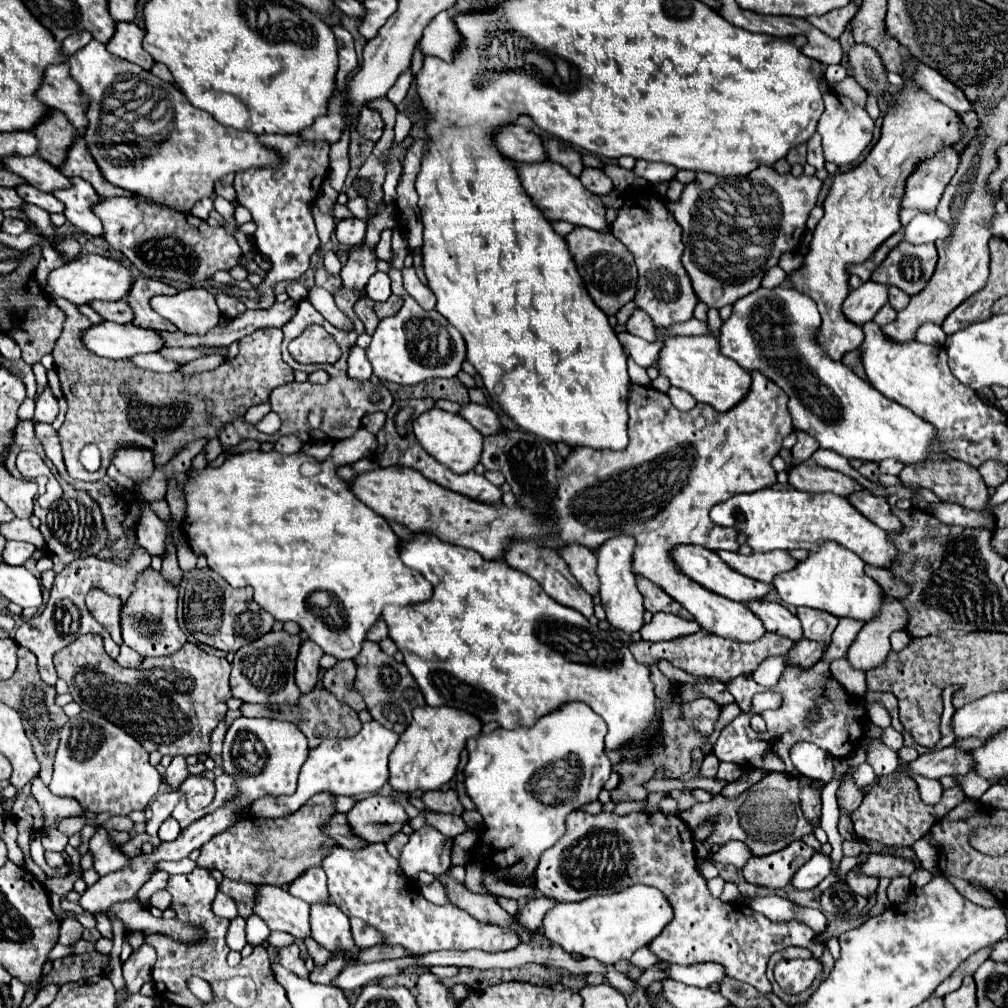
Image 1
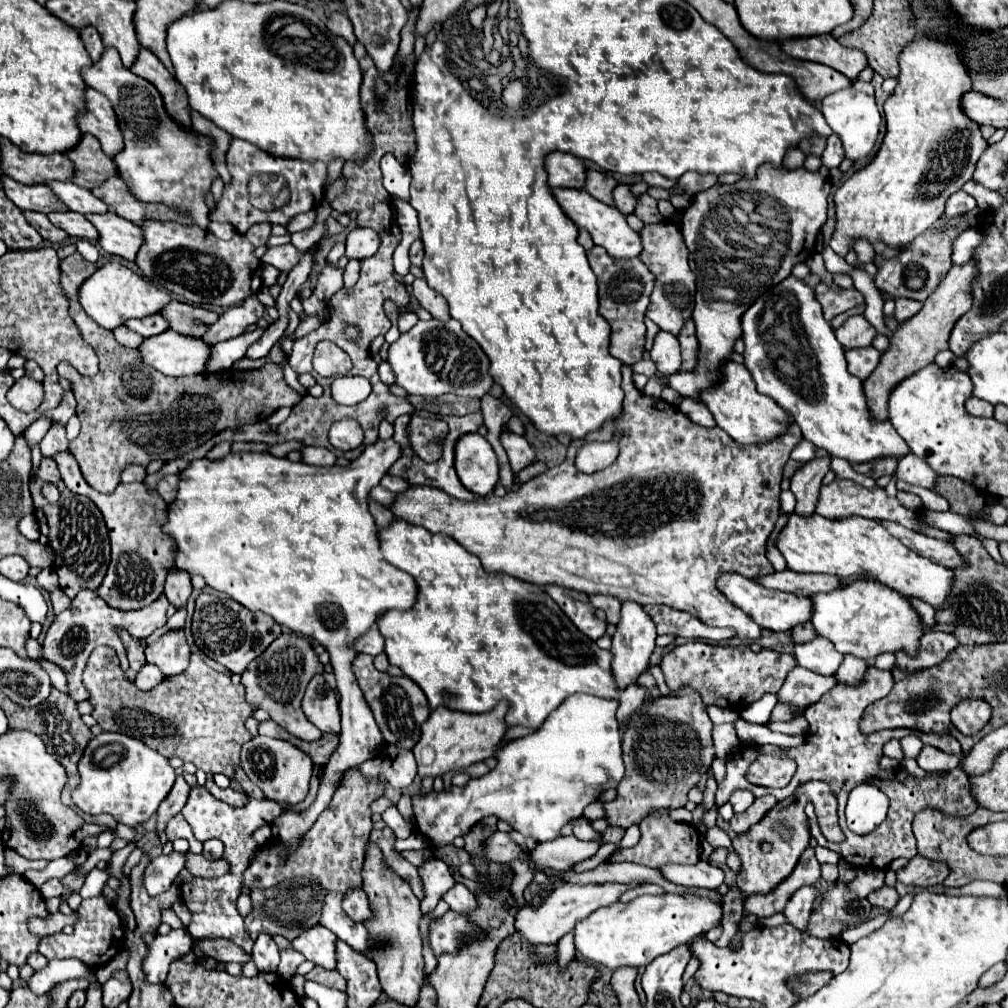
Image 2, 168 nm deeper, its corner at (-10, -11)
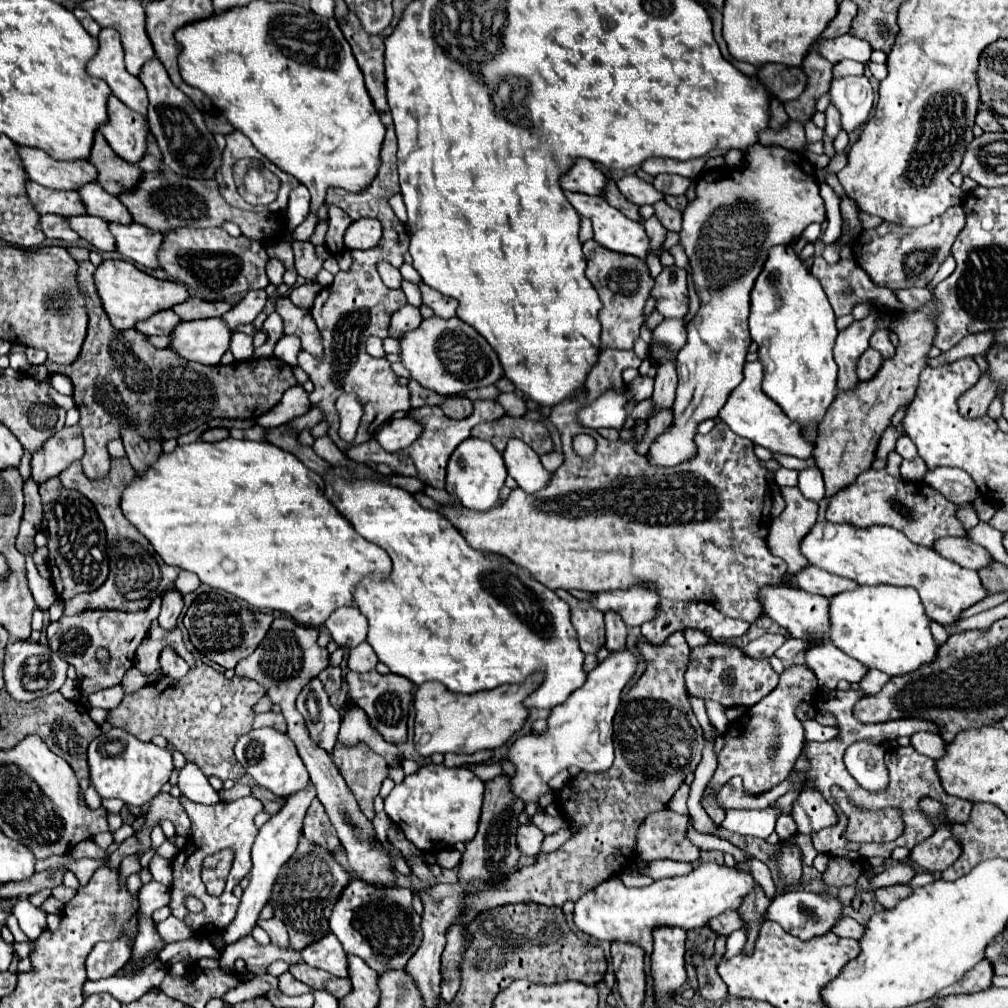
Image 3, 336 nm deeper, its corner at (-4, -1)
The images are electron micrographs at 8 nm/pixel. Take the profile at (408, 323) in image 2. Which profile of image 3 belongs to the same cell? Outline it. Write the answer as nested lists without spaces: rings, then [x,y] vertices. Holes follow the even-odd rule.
[[[404,305],[402,309],[398,309],[398,313],[394,313],[394,321],[390,325],[390,333],[408,333],[412,329],[416,329],[422,323],[422,315],[416,307],[412,305]]]

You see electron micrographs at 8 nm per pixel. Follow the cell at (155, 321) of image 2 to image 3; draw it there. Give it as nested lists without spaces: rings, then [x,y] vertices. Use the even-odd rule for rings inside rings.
[[[166,309],[154,317],[148,317],[146,321],[140,321],[136,329],[144,335],[170,335],[178,323],[182,323],[182,319],[172,309]]]

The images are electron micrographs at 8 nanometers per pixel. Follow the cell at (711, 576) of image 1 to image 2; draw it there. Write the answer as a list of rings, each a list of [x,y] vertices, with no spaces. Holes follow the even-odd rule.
[[[722,573],[722,575],[718,575],[716,587],[726,595],[726,599],[730,603],[734,603],[746,615],[750,615],[764,629],[790,631],[798,623],[806,623],[810,619],[810,615],[812,615],[812,605],[808,603],[808,597],[782,593],[782,591],[770,591],[766,587],[760,587],[756,581],[746,579],[742,575],[738,575],[738,573]]]

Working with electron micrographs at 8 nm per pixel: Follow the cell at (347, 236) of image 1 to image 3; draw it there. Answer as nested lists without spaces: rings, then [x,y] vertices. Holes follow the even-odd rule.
[[[358,219],[354,221],[344,235],[348,249],[372,249],[382,237],[382,225],[378,219]]]

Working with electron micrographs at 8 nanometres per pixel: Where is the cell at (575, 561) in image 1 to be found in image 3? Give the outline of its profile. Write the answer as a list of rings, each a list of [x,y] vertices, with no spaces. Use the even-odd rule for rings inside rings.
[[[608,611],[604,613],[604,621],[606,621],[606,649],[610,653],[624,651],[626,649],[626,625],[622,617],[614,611]]]

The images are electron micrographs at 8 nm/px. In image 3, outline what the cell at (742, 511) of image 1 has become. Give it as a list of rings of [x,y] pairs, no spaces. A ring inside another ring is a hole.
[[[816,523],[812,531],[802,539],[802,555],[828,573],[854,579],[860,585],[894,585],[914,587],[922,599],[928,617],[944,627],[960,621],[960,613],[984,597],[990,591],[982,585],[980,575],[972,569],[960,567],[950,559],[944,559],[934,549],[922,549],[914,545],[902,531],[884,525],[870,529],[854,529],[852,525],[832,525],[838,535],[826,535],[828,523]]]

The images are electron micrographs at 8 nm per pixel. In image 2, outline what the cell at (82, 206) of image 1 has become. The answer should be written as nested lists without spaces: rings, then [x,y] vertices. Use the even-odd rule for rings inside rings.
[[[112,211],[104,215],[86,215],[86,219],[96,227],[98,243],[106,253],[134,261],[136,251],[140,249],[140,229],[134,223],[128,223],[128,219]]]

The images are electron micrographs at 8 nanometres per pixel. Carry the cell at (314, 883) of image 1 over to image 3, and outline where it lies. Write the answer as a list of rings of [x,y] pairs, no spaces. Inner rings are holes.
[[[352,879],[342,891],[338,905],[330,917],[330,929],[342,943],[348,955],[356,955],[376,973],[392,969],[404,969],[408,959],[422,943],[422,915],[412,909],[412,891],[392,885],[370,885],[360,879]]]

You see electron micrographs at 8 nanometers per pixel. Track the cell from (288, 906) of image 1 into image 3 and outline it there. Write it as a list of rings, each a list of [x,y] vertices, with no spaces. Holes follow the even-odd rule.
[[[334,935],[306,947],[302,951],[302,957],[306,957],[306,963],[310,967],[324,969],[334,977],[348,977],[348,955]]]

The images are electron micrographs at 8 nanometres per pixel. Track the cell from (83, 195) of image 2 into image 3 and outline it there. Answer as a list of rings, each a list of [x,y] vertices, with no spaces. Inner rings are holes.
[[[98,183],[88,185],[86,189],[78,189],[78,193],[86,201],[86,209],[90,215],[102,217],[108,223],[122,223],[122,225],[132,223],[130,211],[124,207],[124,203],[118,197],[106,193]]]

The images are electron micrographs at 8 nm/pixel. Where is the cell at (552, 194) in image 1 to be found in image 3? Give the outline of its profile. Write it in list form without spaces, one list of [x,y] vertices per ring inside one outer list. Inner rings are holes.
[[[566,191],[566,197],[568,197],[568,201],[572,203],[572,207],[574,207],[582,217],[588,217],[588,219],[592,221],[592,227],[594,227],[594,241],[598,241],[602,247],[606,247],[606,249],[610,249],[610,251],[646,259],[648,247],[650,247],[650,239],[648,239],[648,235],[646,235],[642,223],[624,217],[622,213],[618,213],[618,209],[614,209],[612,205],[608,205],[608,201],[604,201],[602,197],[586,197],[586,195],[582,195],[582,193],[570,193],[570,191]]]

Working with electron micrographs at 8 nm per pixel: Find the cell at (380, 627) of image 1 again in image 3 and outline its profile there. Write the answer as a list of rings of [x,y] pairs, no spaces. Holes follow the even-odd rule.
[[[340,607],[336,609],[324,623],[328,631],[332,633],[332,639],[340,647],[358,647],[362,641],[366,641],[368,635],[368,621],[362,617],[362,613],[356,607]]]

